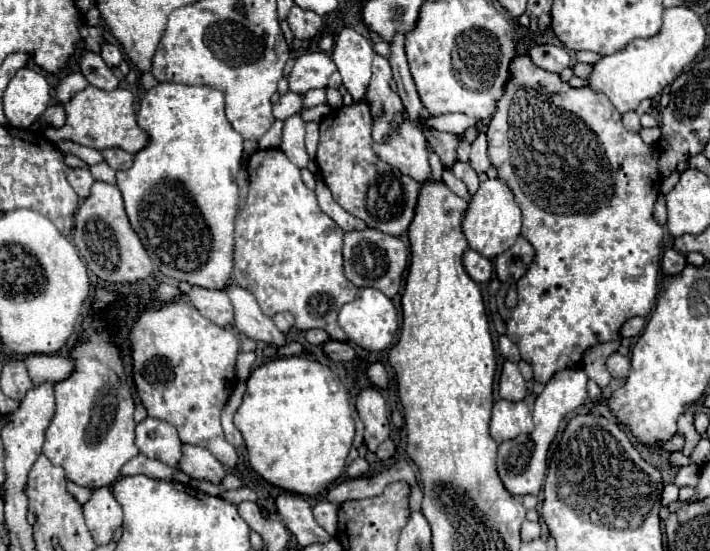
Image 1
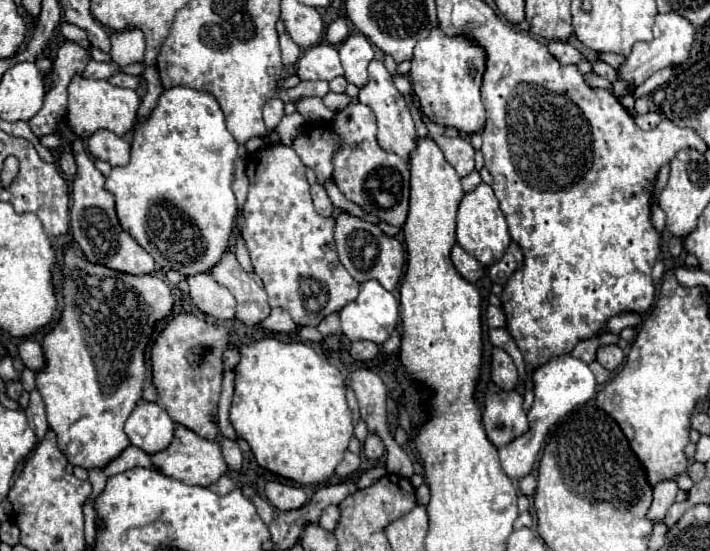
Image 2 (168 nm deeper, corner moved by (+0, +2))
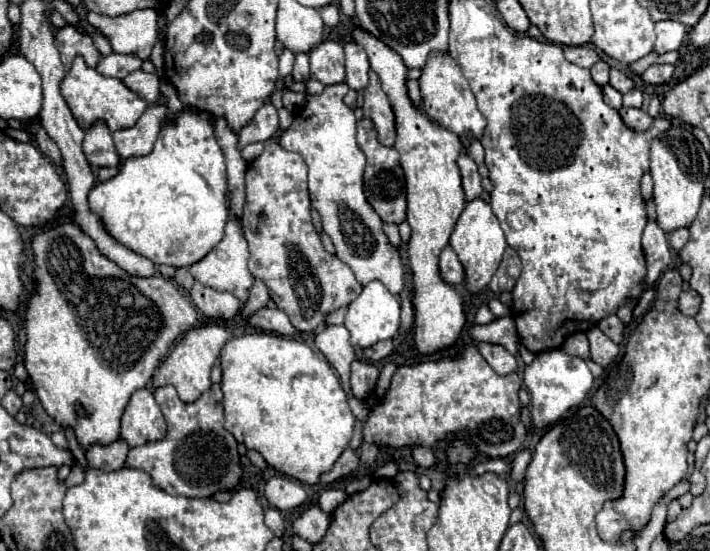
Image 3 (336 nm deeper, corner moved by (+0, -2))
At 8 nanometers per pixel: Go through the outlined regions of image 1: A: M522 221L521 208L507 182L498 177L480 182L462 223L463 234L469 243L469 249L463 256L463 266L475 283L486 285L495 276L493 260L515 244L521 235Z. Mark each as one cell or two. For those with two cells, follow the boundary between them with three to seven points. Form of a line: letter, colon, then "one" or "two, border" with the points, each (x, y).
A: two, border (469, 249), (472, 248), (492, 260)

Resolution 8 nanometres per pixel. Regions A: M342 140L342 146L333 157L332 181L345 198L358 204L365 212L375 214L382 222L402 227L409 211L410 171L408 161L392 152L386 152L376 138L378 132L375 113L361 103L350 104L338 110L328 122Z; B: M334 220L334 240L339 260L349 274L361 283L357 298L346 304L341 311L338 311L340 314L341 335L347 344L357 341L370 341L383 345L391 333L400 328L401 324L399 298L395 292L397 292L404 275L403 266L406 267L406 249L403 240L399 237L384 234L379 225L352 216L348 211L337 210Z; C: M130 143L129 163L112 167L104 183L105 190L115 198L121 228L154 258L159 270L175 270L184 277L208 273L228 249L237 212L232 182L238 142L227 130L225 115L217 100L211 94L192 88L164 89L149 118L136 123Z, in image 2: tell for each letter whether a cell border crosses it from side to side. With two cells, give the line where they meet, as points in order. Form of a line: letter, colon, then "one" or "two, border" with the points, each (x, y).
A: one
B: two, border (361, 283), (367, 279), (374, 278), (387, 290), (394, 292)
C: one

